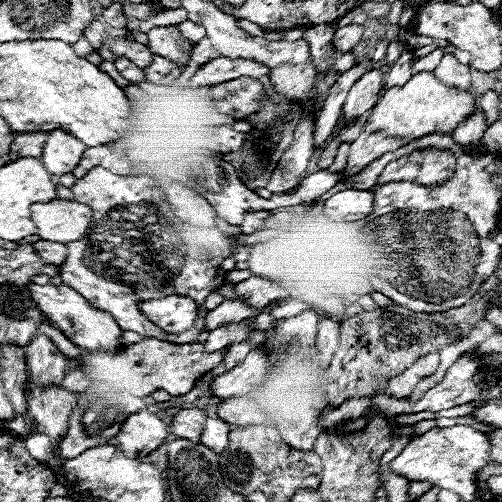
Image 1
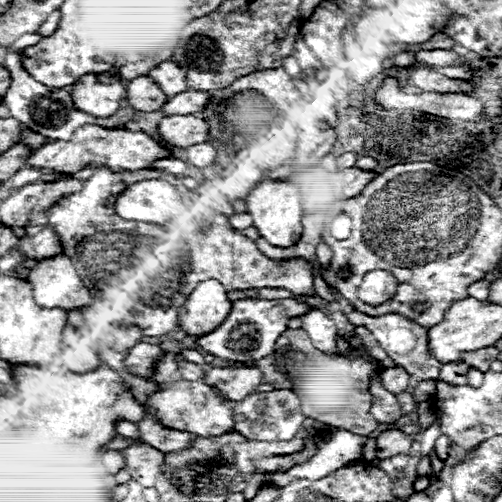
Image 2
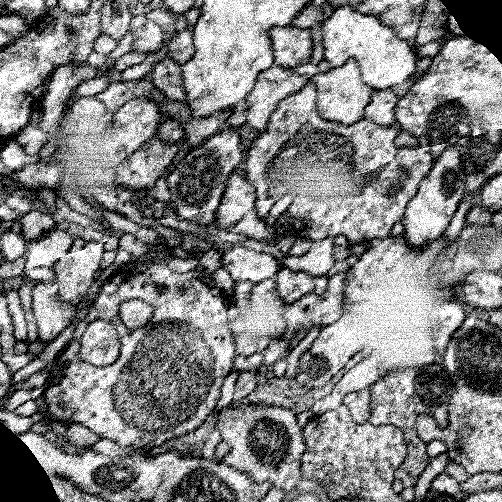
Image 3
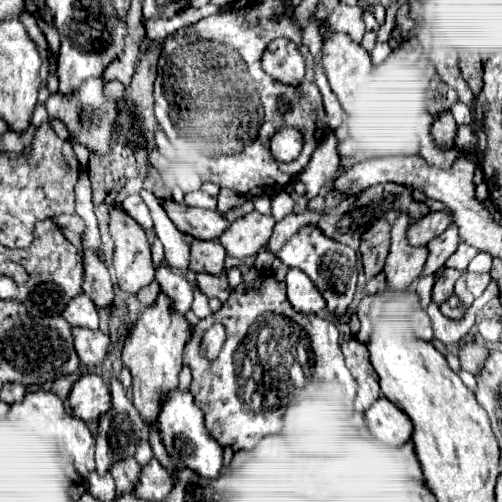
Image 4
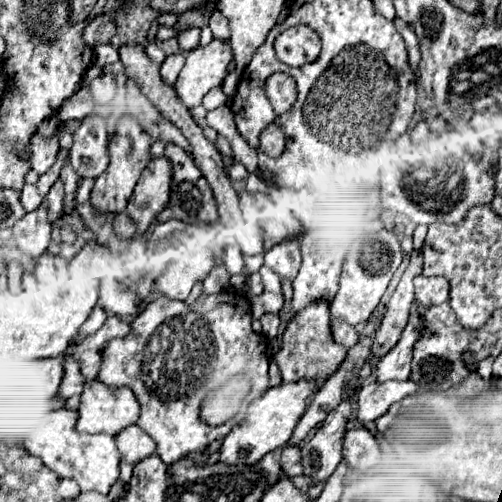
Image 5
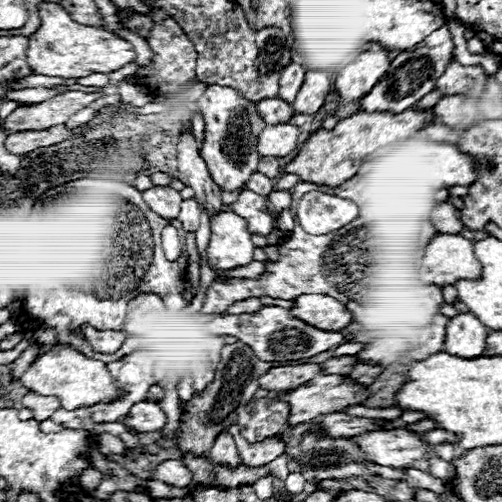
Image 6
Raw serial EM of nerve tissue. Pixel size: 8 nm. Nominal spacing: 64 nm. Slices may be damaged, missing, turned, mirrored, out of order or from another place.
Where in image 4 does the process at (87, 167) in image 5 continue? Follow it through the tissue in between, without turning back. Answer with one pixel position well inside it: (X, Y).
(431, 226)

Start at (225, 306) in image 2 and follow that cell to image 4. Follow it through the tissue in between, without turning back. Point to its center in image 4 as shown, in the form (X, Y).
(303, 297)

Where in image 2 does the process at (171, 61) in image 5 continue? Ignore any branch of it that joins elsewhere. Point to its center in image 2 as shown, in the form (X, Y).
(395, 380)

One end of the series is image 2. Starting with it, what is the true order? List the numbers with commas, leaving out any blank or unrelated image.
2, 6, 1, 4, 3, 5

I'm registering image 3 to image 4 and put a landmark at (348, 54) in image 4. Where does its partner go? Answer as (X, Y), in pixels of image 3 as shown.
(61, 289)

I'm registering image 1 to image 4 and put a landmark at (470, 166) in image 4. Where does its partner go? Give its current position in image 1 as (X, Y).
(307, 38)

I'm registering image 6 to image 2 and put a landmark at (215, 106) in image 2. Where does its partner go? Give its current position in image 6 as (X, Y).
(261, 118)

